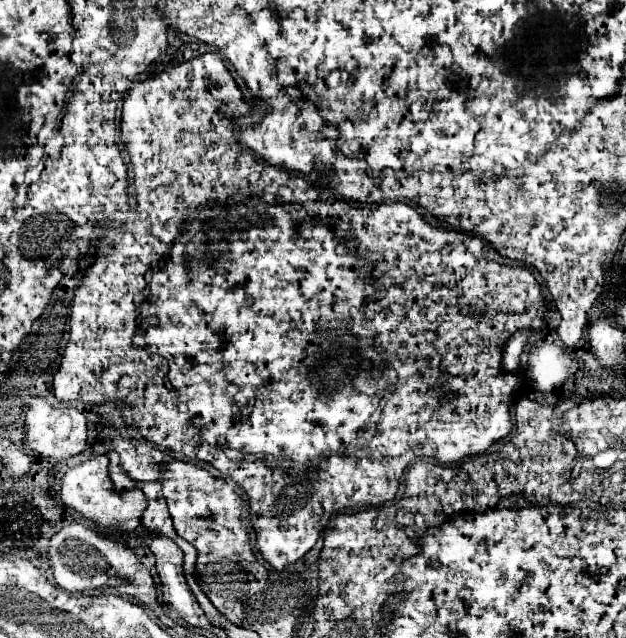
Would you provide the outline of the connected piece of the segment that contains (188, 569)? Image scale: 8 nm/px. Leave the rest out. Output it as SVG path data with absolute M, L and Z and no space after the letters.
M174 532L174 542L184 550L184 572L186 572L186 578L188 578L188 584L192 586L192 590L194 590L194 594L196 594L196 598L204 598L204 594L202 594L202 590L200 590L200 586L196 584L196 580L194 580L194 566L196 566L196 548L190 544L190 542L186 542L186 540L182 540L176 532Z

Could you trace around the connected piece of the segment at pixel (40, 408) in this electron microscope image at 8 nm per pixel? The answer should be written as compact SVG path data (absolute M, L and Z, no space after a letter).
M34 400L30 410L26 412L26 426L24 426L24 446L36 452L42 458L66 460L76 456L86 446L86 418L82 412L70 406L52 406L46 400Z

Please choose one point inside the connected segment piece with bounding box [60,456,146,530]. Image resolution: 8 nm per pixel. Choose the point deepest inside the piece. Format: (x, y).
(87, 488)

